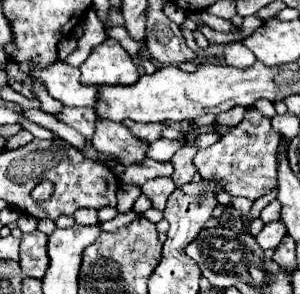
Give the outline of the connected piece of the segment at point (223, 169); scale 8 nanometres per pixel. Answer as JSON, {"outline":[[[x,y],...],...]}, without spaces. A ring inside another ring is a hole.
{"outline":[[[248,107],[242,123],[230,133],[222,135],[218,143],[206,147],[196,153],[196,167],[204,179],[218,179],[224,183],[224,191],[230,195],[240,195],[256,201],[276,187],[278,167],[276,167],[276,149],[280,143],[280,135],[276,135],[270,127],[270,119]]]}

